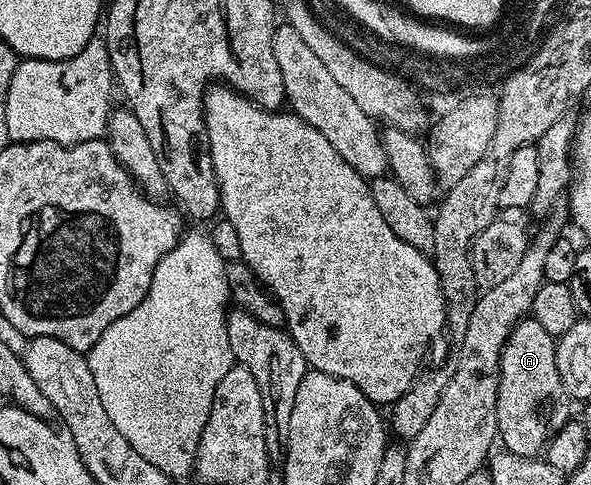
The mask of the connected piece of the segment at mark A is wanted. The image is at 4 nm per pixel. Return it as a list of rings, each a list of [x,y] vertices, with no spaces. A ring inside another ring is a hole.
[[[526,317],[513,328],[509,339],[505,343],[505,352],[501,355],[501,384],[497,394],[497,433],[499,443],[506,452],[511,455],[527,455],[537,457],[546,450],[547,444],[553,438],[553,434],[559,428],[570,422],[569,406],[571,400],[565,394],[565,386],[559,377],[559,369],[555,365],[555,346],[554,336],[539,325],[531,317]]]

